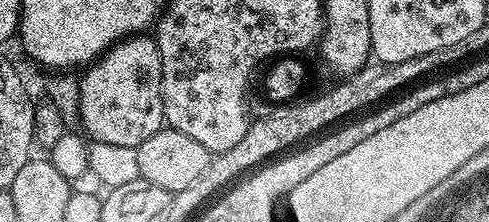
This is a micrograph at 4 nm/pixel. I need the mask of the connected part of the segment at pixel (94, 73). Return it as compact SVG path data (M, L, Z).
M139 33L121 39L81 72L78 80L80 127L91 135L93 142L137 149L164 126L160 49L157 38L148 36Z

